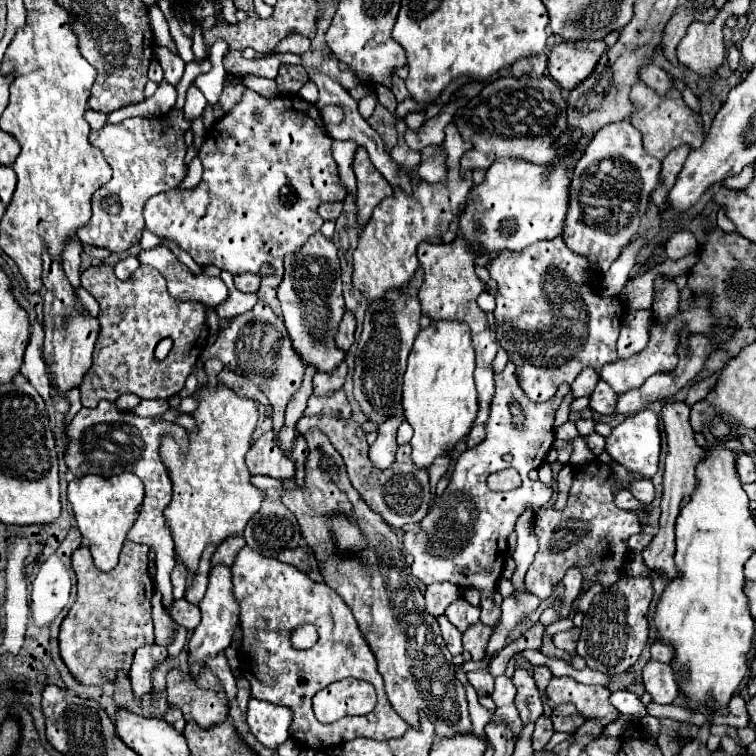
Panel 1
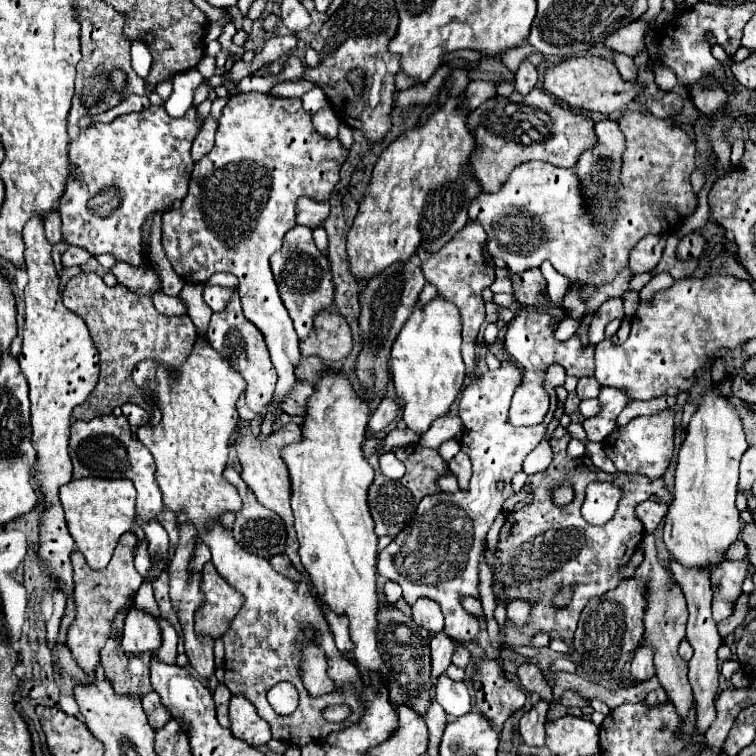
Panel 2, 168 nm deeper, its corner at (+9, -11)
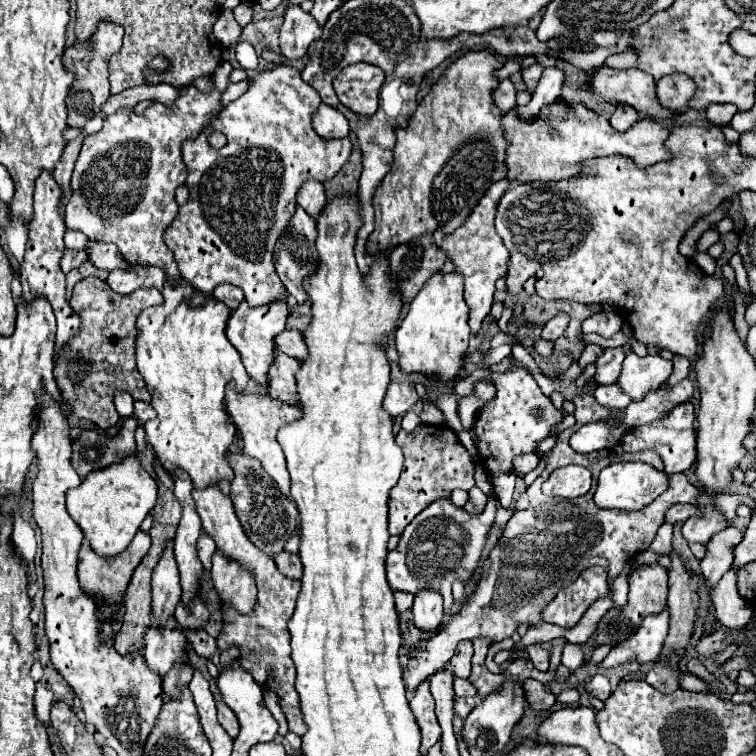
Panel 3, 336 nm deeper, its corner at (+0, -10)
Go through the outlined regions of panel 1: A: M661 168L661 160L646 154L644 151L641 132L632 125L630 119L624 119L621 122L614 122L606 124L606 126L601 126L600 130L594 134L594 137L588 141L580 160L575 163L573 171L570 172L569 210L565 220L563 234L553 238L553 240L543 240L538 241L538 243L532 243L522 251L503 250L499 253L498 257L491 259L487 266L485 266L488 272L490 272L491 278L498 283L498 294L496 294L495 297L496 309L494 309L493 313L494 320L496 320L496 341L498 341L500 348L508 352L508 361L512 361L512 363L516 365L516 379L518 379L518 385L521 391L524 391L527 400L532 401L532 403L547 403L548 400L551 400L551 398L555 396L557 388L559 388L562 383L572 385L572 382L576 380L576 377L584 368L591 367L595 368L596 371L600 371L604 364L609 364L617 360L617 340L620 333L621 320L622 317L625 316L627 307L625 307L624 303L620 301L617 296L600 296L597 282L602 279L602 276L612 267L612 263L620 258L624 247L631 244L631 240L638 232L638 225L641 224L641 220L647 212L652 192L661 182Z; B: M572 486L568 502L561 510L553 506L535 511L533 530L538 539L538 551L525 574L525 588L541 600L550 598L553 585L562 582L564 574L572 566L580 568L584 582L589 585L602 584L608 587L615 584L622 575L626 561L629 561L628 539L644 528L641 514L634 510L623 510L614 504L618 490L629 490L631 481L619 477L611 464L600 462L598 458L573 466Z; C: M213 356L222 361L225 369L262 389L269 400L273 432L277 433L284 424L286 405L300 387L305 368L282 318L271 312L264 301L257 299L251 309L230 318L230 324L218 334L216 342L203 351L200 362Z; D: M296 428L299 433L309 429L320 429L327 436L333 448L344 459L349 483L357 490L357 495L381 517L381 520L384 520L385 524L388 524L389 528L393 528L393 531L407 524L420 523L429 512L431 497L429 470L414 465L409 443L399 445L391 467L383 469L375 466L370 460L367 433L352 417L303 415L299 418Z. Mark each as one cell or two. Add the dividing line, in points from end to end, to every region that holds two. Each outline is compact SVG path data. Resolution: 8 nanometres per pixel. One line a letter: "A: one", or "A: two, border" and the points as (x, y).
A: two, border (561, 234), (563, 241), (573, 251), (582, 255), (589, 265), (602, 275)
B: one
C: one
D: one

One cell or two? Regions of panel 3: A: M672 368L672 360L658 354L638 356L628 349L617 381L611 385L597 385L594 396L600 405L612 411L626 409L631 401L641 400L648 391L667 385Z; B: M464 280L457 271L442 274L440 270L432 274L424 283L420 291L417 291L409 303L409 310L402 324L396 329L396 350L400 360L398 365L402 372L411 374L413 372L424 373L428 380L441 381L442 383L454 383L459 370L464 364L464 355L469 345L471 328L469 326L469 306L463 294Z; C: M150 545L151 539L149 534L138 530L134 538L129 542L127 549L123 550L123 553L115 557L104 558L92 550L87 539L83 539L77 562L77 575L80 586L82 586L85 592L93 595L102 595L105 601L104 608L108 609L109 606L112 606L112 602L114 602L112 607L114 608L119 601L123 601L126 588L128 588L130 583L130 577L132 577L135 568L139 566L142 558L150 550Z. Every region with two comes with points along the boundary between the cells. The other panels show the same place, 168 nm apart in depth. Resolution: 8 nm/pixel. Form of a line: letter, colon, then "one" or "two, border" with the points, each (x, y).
A: two, border (617, 380), (617, 383), (631, 400)
B: one
C: one

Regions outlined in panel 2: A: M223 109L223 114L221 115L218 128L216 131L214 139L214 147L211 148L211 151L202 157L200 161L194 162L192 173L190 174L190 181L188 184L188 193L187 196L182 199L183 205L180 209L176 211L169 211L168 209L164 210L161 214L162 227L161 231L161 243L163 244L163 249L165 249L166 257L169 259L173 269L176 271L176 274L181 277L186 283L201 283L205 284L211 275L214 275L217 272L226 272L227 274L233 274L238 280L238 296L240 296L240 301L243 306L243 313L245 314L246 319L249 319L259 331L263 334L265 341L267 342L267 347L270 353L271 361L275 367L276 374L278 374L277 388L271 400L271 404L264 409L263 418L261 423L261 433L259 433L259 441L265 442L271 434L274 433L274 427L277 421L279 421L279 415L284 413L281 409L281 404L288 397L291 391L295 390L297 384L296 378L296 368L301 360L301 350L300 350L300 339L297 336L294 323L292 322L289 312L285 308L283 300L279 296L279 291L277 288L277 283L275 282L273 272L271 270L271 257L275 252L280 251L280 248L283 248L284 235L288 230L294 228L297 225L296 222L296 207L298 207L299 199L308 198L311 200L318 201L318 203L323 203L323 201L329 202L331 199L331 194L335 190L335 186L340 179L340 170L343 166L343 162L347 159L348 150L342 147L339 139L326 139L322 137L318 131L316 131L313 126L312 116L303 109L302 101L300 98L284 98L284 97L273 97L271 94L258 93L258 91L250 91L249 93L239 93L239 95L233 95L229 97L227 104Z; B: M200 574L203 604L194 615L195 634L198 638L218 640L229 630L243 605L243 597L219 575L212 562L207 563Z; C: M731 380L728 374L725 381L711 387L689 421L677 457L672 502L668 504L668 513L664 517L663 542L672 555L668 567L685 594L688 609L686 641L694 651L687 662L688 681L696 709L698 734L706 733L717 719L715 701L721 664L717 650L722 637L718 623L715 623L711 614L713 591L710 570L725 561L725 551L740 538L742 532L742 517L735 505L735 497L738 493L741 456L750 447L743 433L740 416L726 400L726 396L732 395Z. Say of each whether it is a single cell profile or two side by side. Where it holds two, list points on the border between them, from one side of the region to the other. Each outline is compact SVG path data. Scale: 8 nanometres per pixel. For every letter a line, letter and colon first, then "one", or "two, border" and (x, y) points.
A: one
B: one
C: two, border (672, 558), (687, 568), (693, 567), (709, 570)

